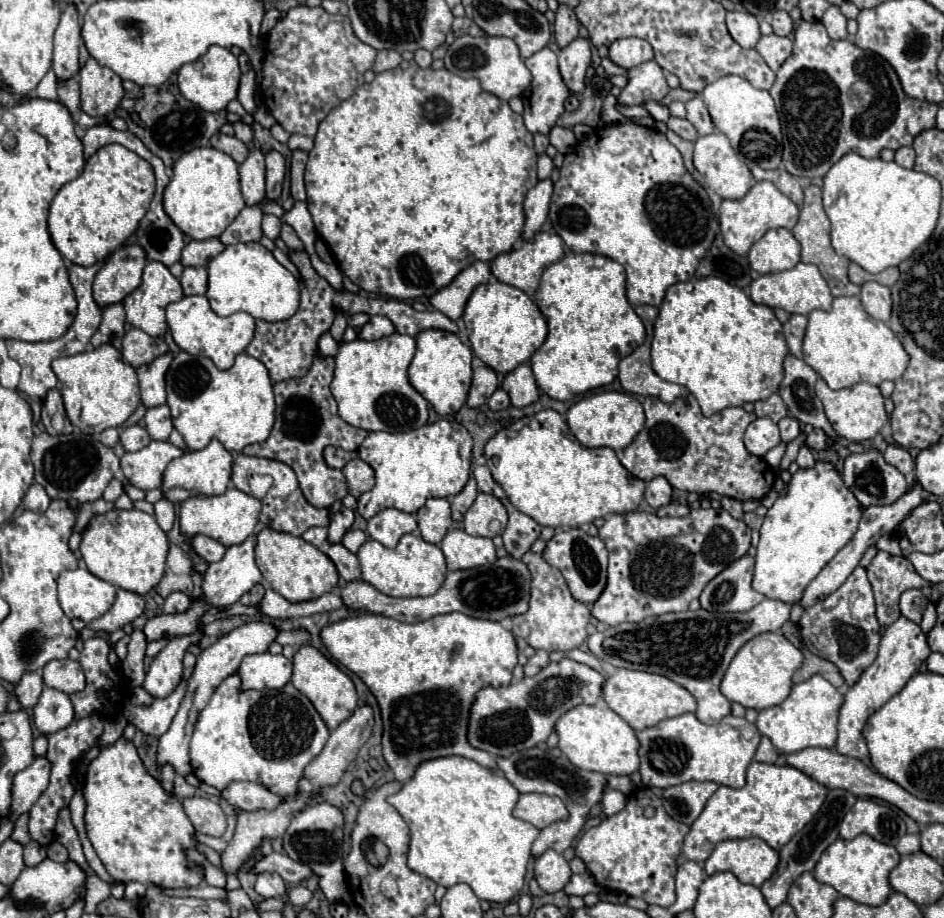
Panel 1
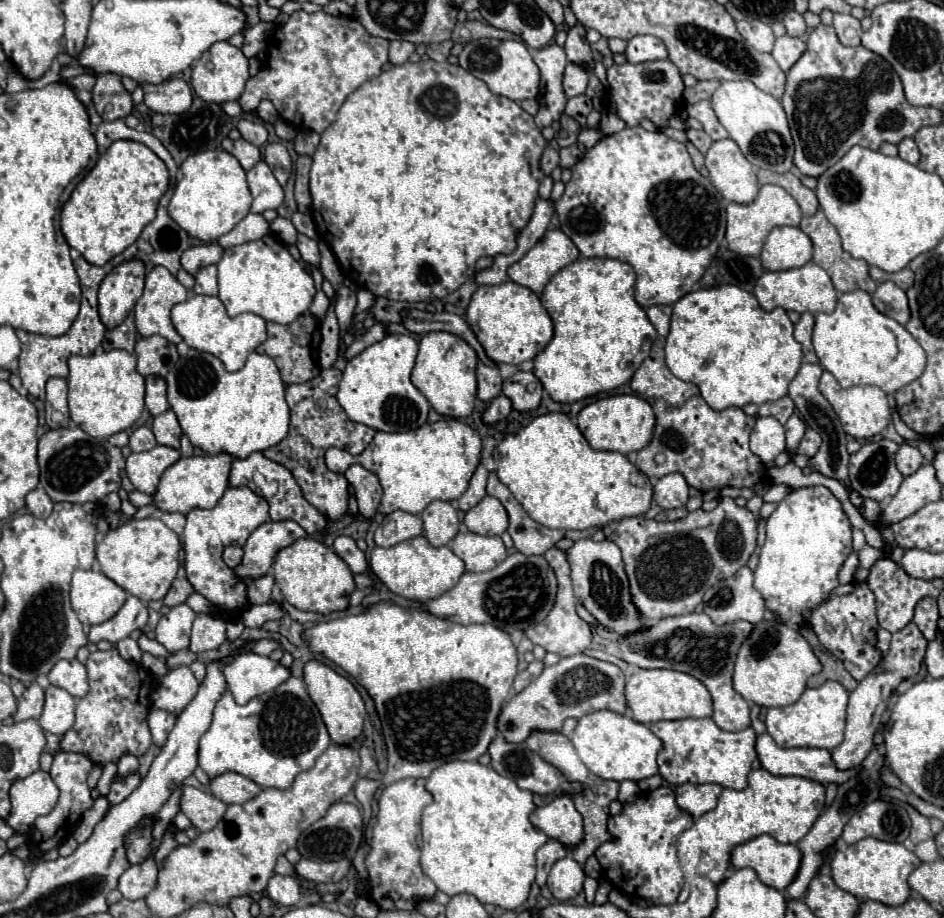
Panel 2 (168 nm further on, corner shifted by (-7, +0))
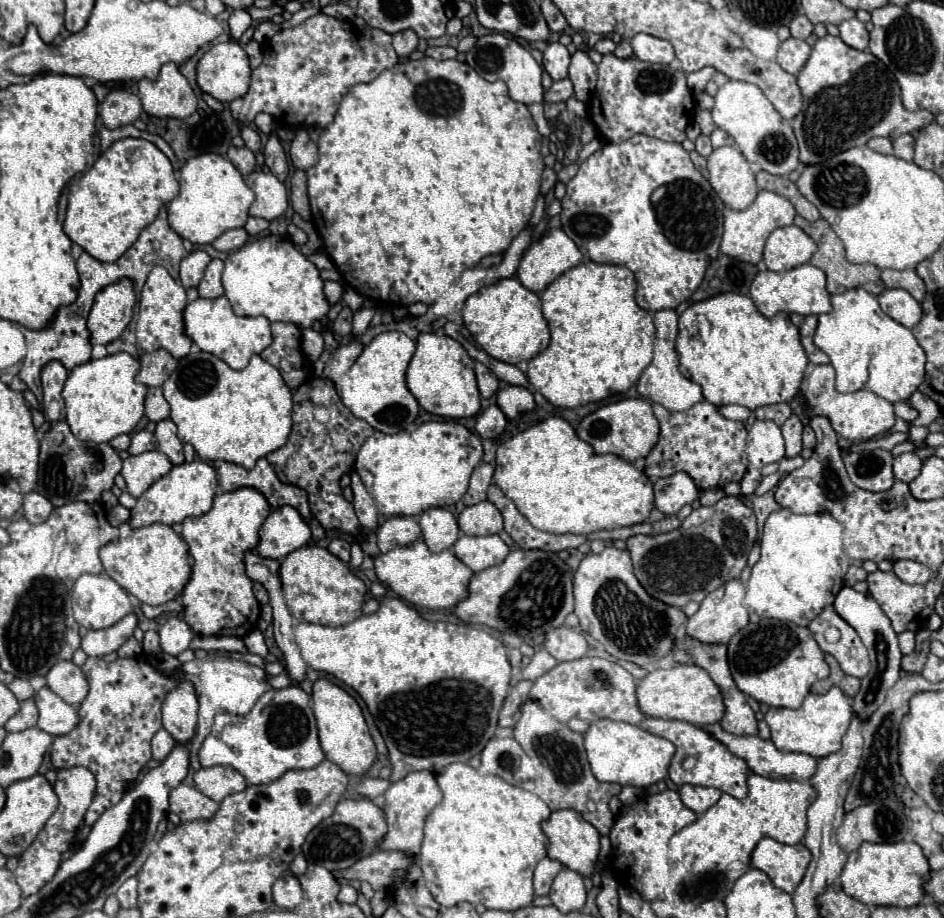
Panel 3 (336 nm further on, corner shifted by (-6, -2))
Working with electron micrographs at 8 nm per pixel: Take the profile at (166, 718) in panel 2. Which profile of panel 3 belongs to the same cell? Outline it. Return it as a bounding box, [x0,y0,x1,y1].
[151,727,175,761]

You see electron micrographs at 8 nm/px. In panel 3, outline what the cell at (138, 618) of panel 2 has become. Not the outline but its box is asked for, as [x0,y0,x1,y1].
[81,611,139,657]

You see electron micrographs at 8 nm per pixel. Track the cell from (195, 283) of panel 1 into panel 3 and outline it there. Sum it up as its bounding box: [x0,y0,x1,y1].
[197,259,223,297]

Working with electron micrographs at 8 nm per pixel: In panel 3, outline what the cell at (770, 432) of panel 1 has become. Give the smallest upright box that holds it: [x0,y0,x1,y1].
[747,421,785,467]

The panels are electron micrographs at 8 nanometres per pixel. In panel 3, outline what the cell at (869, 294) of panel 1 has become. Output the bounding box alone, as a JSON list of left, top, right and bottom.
[877,289,921,329]

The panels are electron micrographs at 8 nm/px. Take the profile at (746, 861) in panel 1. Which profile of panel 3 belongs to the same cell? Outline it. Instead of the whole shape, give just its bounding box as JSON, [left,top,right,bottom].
[751,837,811,893]

